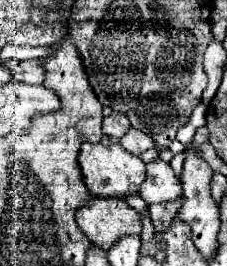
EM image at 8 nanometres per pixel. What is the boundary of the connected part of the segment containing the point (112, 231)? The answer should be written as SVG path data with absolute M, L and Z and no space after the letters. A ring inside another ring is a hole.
M91 195L91 199L79 207L75 217L81 231L95 245L105 249L111 247L111 241L115 241L119 233L135 233L135 229L141 233L139 213L131 209L125 199Z

